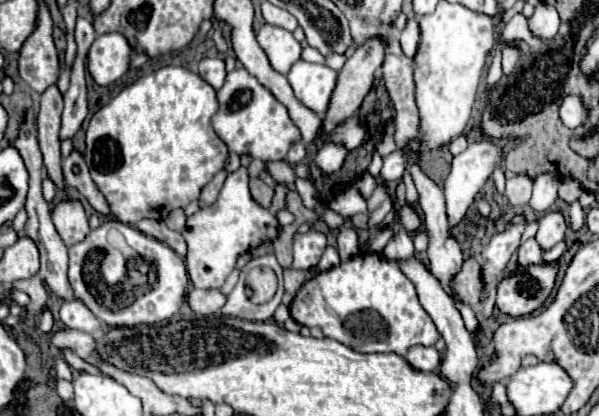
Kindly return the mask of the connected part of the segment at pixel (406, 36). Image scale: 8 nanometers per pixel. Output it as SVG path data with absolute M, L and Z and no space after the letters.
M410 19L408 25L406 25L406 29L400 33L402 51L404 51L408 57L414 57L414 55L416 55L416 49L418 49L418 43L420 43L420 29L418 29L416 19Z

